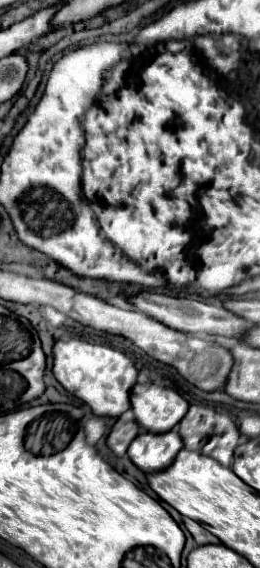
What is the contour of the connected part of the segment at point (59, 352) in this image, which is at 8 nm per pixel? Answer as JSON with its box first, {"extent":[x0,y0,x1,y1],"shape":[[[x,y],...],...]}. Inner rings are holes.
{"extent":[54,338,138,417],"shape":[[[84,338],[58,340],[54,345],[54,377],[74,397],[82,399],[94,415],[120,417],[130,409],[130,391],[136,383],[138,371],[134,363],[107,344],[95,344]]]}

